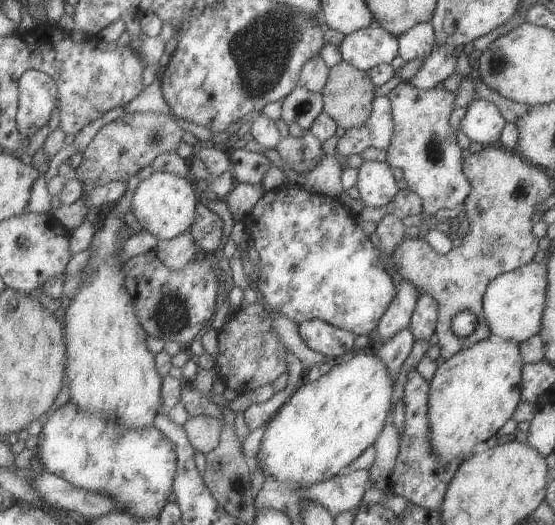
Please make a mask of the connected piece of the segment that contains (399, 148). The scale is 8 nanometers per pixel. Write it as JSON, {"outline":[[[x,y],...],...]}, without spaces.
{"outline":[[[402,81],[387,96],[393,119],[393,134],[386,149],[386,163],[402,170],[407,188],[420,197],[424,214],[433,216],[440,208],[460,208],[469,192],[469,183],[462,171],[456,131],[452,131],[448,125],[455,95],[444,87],[419,90]]]}

